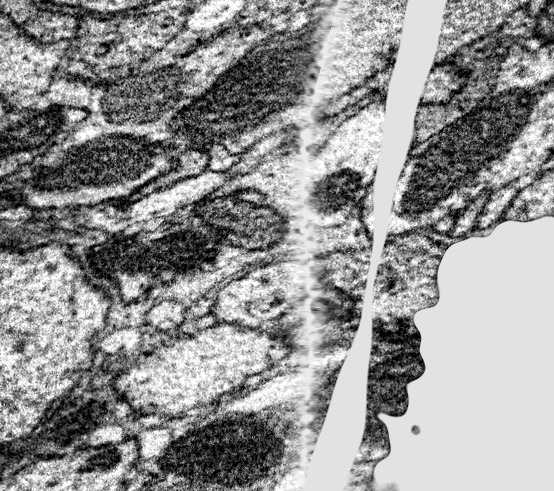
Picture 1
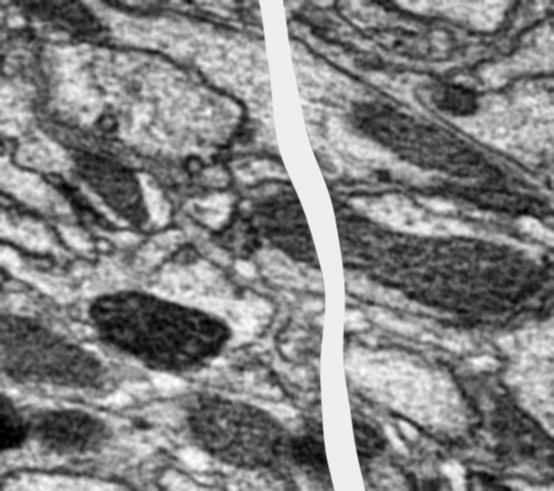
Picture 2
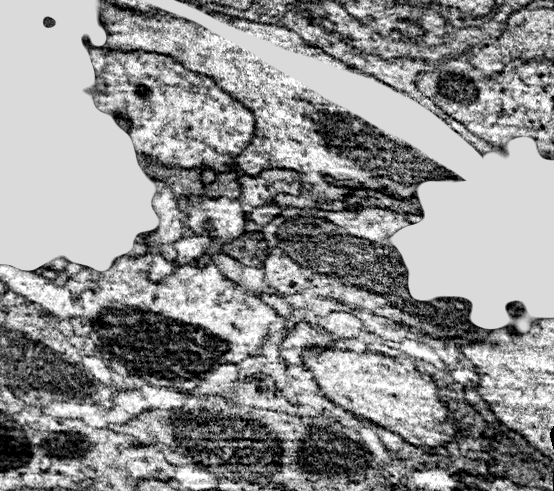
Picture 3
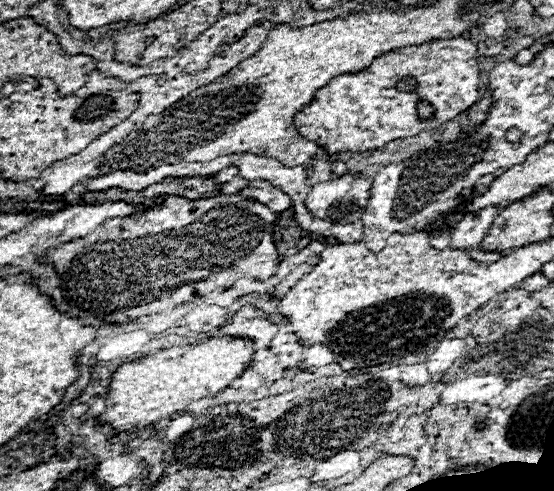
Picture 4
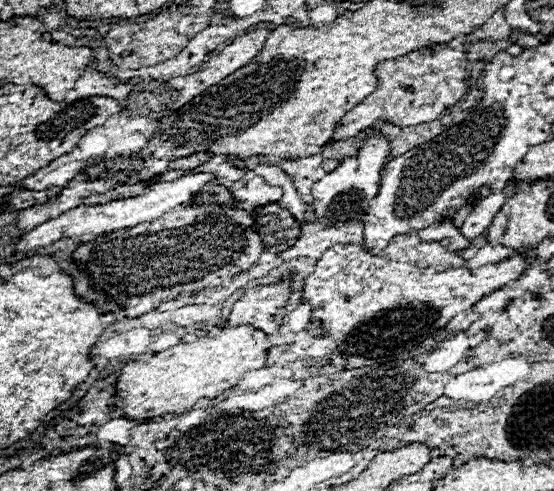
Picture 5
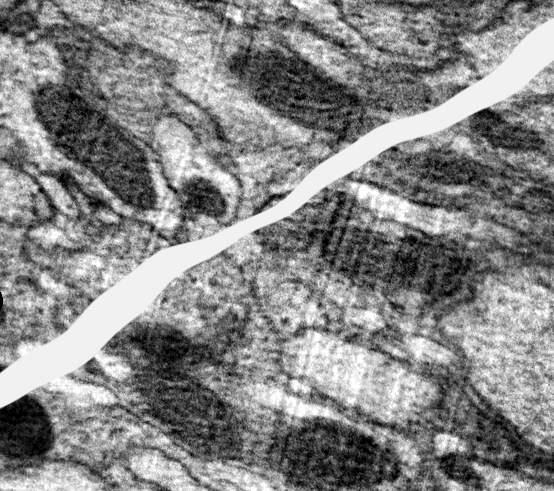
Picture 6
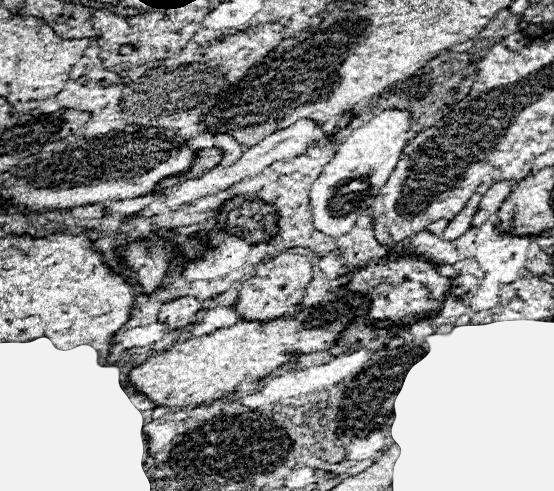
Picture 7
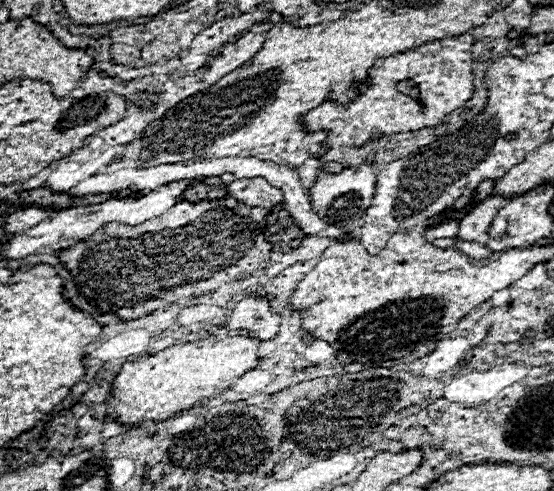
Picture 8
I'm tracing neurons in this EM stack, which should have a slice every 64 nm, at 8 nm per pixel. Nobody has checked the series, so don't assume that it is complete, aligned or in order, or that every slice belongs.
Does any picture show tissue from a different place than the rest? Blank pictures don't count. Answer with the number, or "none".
none

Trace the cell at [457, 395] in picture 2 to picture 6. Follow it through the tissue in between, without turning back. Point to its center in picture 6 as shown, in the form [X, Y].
[382, 390]

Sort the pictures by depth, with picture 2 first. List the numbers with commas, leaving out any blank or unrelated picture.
2, 3, 4, 8, 5, 6, 1, 7

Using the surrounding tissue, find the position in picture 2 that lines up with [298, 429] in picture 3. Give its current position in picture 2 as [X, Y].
[293, 419]

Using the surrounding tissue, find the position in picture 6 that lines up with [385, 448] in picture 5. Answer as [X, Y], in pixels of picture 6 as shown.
[173, 456]

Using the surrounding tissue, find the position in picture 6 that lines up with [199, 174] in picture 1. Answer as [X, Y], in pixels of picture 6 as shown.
[352, 179]

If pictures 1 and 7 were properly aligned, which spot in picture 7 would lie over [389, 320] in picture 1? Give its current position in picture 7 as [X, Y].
[383, 325]

